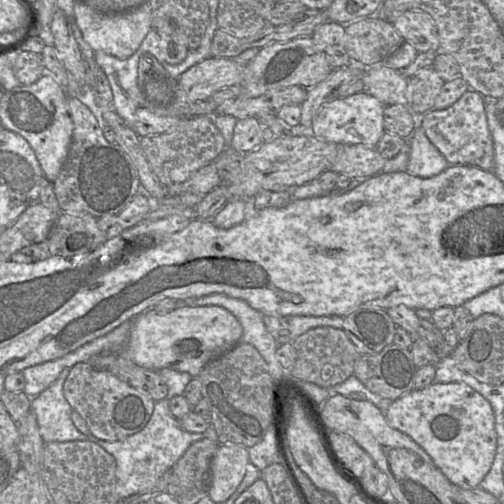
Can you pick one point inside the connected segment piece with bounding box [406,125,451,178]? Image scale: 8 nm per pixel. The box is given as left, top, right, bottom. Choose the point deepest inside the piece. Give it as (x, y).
(425, 161)

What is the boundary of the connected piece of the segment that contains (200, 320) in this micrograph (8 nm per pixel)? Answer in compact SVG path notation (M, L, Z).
M179 305L175 310L166 314L157 314L148 310L131 321L125 349L118 354L126 354L136 365L149 370L159 371L167 368L187 372L194 378L199 375L208 362L238 344L241 341L242 332L238 319L221 306Z

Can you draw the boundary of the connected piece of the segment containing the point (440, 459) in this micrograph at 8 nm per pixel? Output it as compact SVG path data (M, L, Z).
M434 382L423 389L413 389L392 401L385 418L392 428L406 434L423 448L454 486L477 488L491 469L497 450L494 411L486 398L463 382Z

